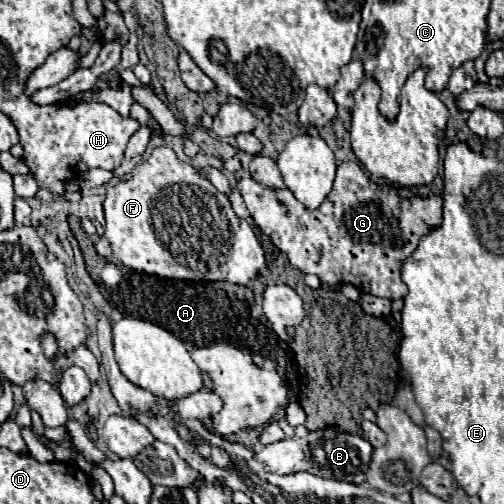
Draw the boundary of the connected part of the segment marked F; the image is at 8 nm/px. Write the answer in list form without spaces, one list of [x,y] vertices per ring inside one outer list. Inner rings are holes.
[[[170,147],[154,149],[152,157],[138,165],[138,171],[118,181],[114,187],[108,187],[104,209],[106,209],[104,237],[110,243],[112,257],[130,269],[166,279],[186,281],[228,279],[230,283],[246,285],[250,279],[258,275],[262,265],[266,265],[264,249],[256,239],[250,223],[246,219],[240,219],[232,211],[228,197],[220,193],[194,167],[182,163]]]

